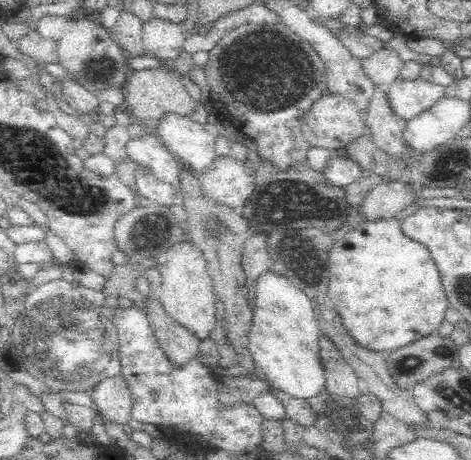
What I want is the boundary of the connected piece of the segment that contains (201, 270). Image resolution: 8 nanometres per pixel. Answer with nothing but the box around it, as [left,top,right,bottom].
[154,241,216,341]

